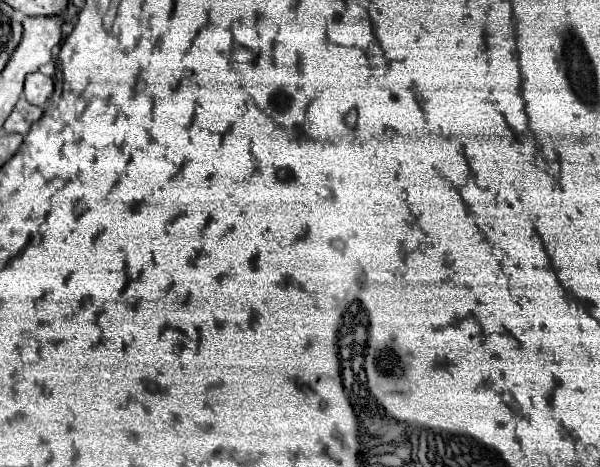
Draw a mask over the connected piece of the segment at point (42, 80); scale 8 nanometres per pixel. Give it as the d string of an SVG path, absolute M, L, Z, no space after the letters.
M35 71L25 79L25 97L27 97L29 103L43 107L49 101L53 87L55 87L55 83L53 83L51 77Z

